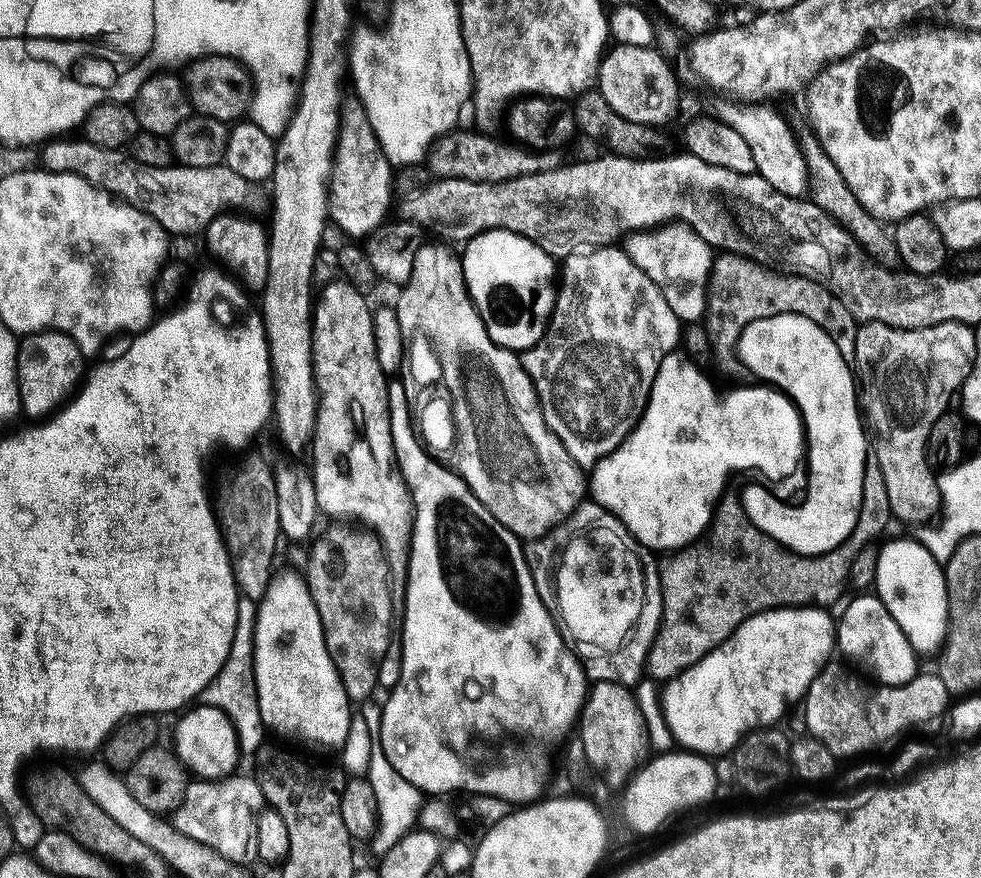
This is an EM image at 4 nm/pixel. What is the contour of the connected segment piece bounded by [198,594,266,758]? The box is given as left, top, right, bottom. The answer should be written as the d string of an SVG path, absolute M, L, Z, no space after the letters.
M246 594L240 596L238 602L238 618L234 626L234 642L230 642L230 654L226 654L226 662L222 662L222 670L214 674L214 678L200 691L199 703L206 708L217 708L226 714L234 730L240 755L244 758L255 757L261 744L266 740L266 729L258 710L258 694L254 678L254 630L256 629L256 610L258 604Z

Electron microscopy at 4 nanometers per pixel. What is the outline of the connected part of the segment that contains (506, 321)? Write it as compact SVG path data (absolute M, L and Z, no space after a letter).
M503 230L483 232L482 235L467 241L463 248L464 284L468 288L469 298L476 304L478 314L486 326L487 339L500 348L511 348L517 354L523 353L525 348L533 348L545 336L545 329L556 306L557 289L554 287L554 277L558 268L557 265L552 265L555 264L553 257L545 254L525 236Z

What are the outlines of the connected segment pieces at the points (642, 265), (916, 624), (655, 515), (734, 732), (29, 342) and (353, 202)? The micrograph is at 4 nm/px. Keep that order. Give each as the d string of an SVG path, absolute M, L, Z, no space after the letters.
M667 222L647 230L629 231L623 237L624 253L632 259L634 266L642 270L658 286L666 306L682 322L699 321L708 302L708 275L712 272L714 249L683 222Z
M916 538L892 540L879 551L875 595L890 610L894 622L902 626L916 653L939 653L948 634L948 591L941 561L934 559Z
M677 350L669 354L666 359L658 366L658 374L654 378L652 393L648 399L648 404L644 408L644 414L632 433L616 447L610 455L603 456L598 461L596 467L590 472L590 496L593 496L602 507L608 512L613 512L622 523L625 524L627 535L636 539L637 544L643 544L645 548L659 550L679 550L688 547L689 544L701 539L709 531L712 522L714 505L725 491L724 483L728 480L728 475L735 468L757 468L759 475L764 478L773 476L785 476L794 474L798 466L798 458L802 458L804 453L804 435L802 426L798 426L800 413L797 405L783 391L771 386L751 386L752 388L740 388L737 392L732 392L725 398L724 404L716 397L716 392L712 389L712 384L700 373L700 368L692 360L687 360L682 354L683 351Z
M793 606L790 608L769 608L767 612L759 612L750 618L746 618L746 622L742 622L742 626L738 626L738 630L734 630L734 634L730 634L730 638L726 638L726 642L722 642L712 652L708 652L694 666L690 666L682 674L678 674L674 679L667 681L662 688L662 707L664 710L664 721L668 724L668 731L671 739L676 739L681 749L695 752L697 754L713 754L712 752L731 753L736 745L748 735L749 732L759 729L761 726L772 726L777 723L776 719L787 710L788 704L792 704L801 699L807 693L808 688L814 682L814 678L820 672L825 664L833 659L832 648L837 647L836 642L836 624L827 616L825 609L820 606Z
M45 330L27 333L16 345L16 385L20 391L23 415L40 416L36 418L51 417L81 387L86 376L84 363L86 363L84 353L64 332Z
M358 98L351 99L345 99L338 108L339 127L332 154L331 171L327 177L328 214L331 223L336 223L348 235L345 237L367 238L374 229L385 223L384 214L388 203L394 200L394 168L380 149L380 143L362 102Z

